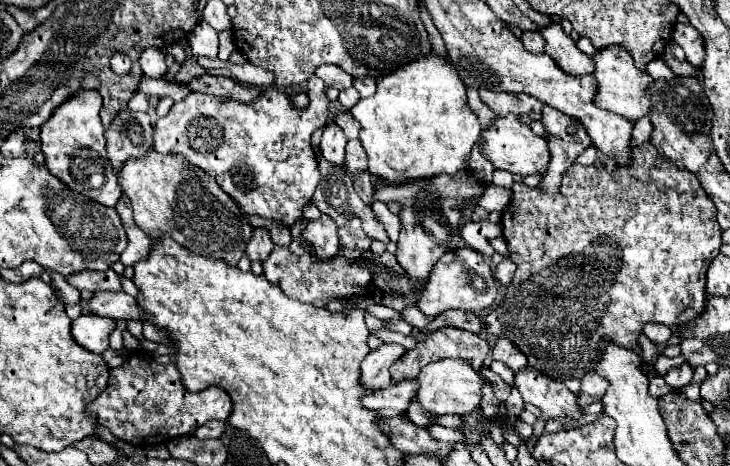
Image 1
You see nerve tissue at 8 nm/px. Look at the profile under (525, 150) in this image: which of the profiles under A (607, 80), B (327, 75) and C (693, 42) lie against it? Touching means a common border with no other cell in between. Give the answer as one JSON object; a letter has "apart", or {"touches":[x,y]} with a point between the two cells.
{"A":"apart","B":"apart","C":"apart"}

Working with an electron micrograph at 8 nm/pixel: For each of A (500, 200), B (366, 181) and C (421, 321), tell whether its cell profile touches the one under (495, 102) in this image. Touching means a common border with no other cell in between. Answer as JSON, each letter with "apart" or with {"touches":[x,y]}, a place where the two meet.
{"A":"apart","B":"apart","C":"apart"}

